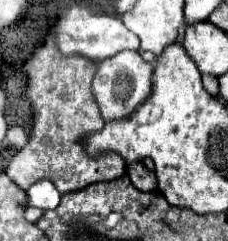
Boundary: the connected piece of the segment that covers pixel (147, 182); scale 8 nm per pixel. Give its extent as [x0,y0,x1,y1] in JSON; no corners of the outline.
[128,164,156,192]

